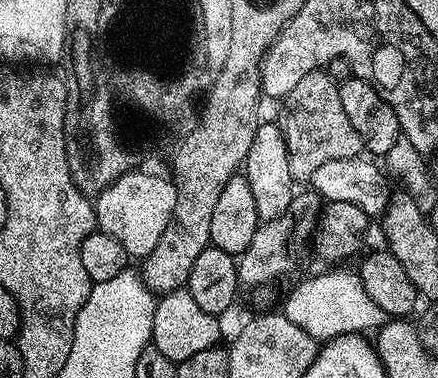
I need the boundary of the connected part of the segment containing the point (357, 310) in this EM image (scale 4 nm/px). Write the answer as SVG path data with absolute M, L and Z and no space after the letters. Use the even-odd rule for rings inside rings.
M355 271L328 272L302 281L288 296L282 313L314 339L325 342L338 336L377 331L388 317L368 297L362 279Z

